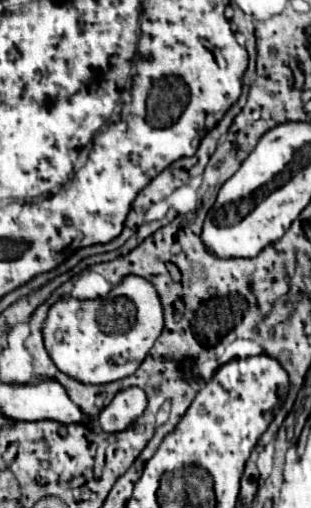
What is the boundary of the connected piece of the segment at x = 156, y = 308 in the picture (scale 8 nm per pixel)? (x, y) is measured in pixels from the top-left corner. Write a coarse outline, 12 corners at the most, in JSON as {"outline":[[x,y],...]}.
{"outline":[[157,289],[57,301],[45,347],[91,385],[137,371],[163,331]]}

